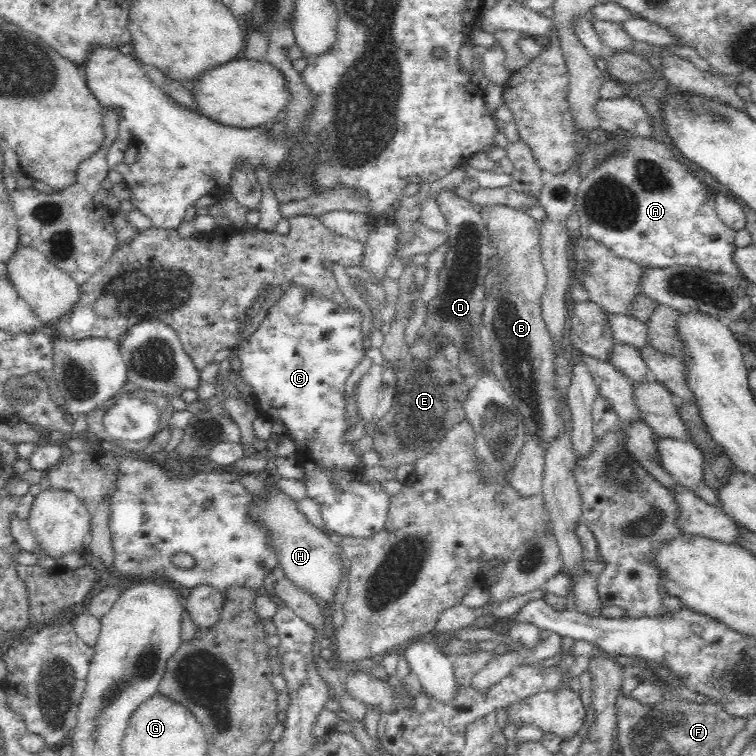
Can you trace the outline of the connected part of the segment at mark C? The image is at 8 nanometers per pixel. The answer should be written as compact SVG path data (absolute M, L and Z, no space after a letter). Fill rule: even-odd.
M292 285L284 288L284 293L278 298L278 301L267 311L267 314L262 320L261 324L257 327L257 330L251 334L247 339L243 340L240 345L240 350L236 356L240 361L239 371L236 372L237 378L239 378L246 386L252 388L253 405L252 407L257 410L258 415L265 417L268 420L280 420L287 428L287 434L292 438L297 447L297 453L294 455L295 462L301 468L303 472L303 478L301 479L306 486L306 492L308 498L315 500L318 503L321 517L325 522L325 528L332 530L332 532L338 532L344 537L352 538L370 538L377 532L380 532L384 528L386 518L388 516L388 508L390 508L391 496L384 491L381 482L369 483L364 478L364 463L363 456L360 452L357 452L354 442L348 441L344 436L350 432L350 423L346 421L346 380L350 378L352 370L358 366L362 356L365 355L362 351L362 333L360 332L360 326L364 323L364 316L362 312L355 306L341 306L332 299L328 299L324 296L324 293L316 291L312 288L301 287L300 285Z

